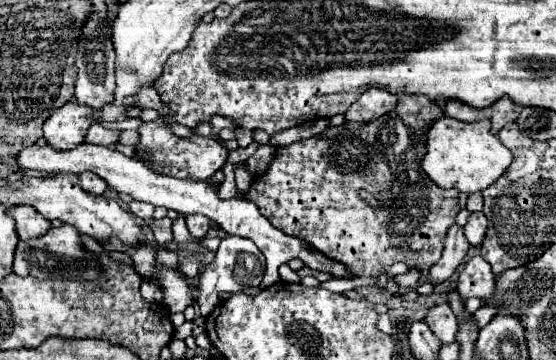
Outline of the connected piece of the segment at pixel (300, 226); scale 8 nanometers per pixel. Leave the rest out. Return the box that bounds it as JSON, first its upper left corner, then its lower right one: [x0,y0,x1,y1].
[247,95,459,277]

